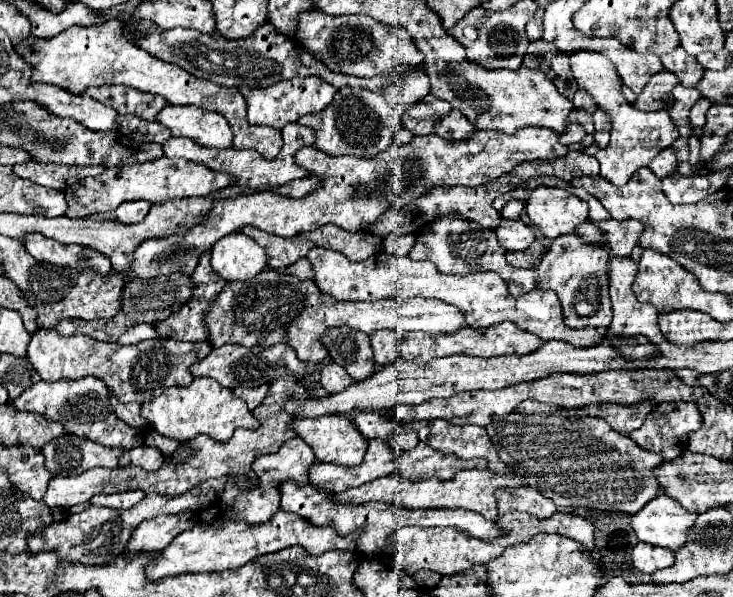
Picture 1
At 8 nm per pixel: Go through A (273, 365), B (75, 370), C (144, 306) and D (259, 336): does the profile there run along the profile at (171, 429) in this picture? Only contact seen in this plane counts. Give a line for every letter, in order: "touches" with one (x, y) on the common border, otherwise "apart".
A: touches (216, 380)
B: touches (173, 385)
C: apart
D: apart

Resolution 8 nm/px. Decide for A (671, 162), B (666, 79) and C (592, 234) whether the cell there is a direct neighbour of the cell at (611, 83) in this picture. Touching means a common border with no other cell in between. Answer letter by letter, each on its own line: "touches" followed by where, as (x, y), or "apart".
A: touches (658, 153)
B: touches (645, 110)
C: apart

